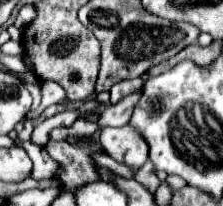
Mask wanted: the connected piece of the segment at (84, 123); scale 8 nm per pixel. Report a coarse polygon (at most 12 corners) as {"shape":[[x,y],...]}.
{"shape":[[79,116],[71,128],[55,128],[49,140],[89,138],[99,124]]}

